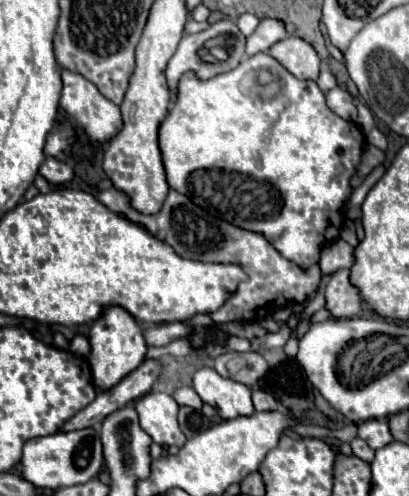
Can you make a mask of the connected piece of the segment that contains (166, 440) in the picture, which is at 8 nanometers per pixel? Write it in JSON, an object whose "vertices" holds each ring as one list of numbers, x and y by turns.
{"vertices":[[148,392,136,400,136,410,140,414,140,426,154,442,162,446,182,446,186,442,178,426,178,404,170,394]]}

